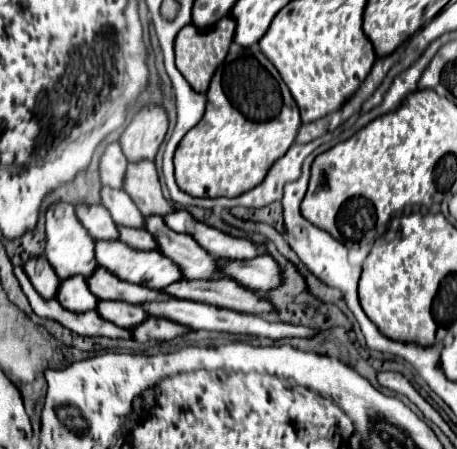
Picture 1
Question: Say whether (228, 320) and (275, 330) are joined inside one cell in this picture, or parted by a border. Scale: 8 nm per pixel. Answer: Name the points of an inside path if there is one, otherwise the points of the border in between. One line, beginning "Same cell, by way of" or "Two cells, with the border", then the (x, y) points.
Same cell, by way of (252, 322)

